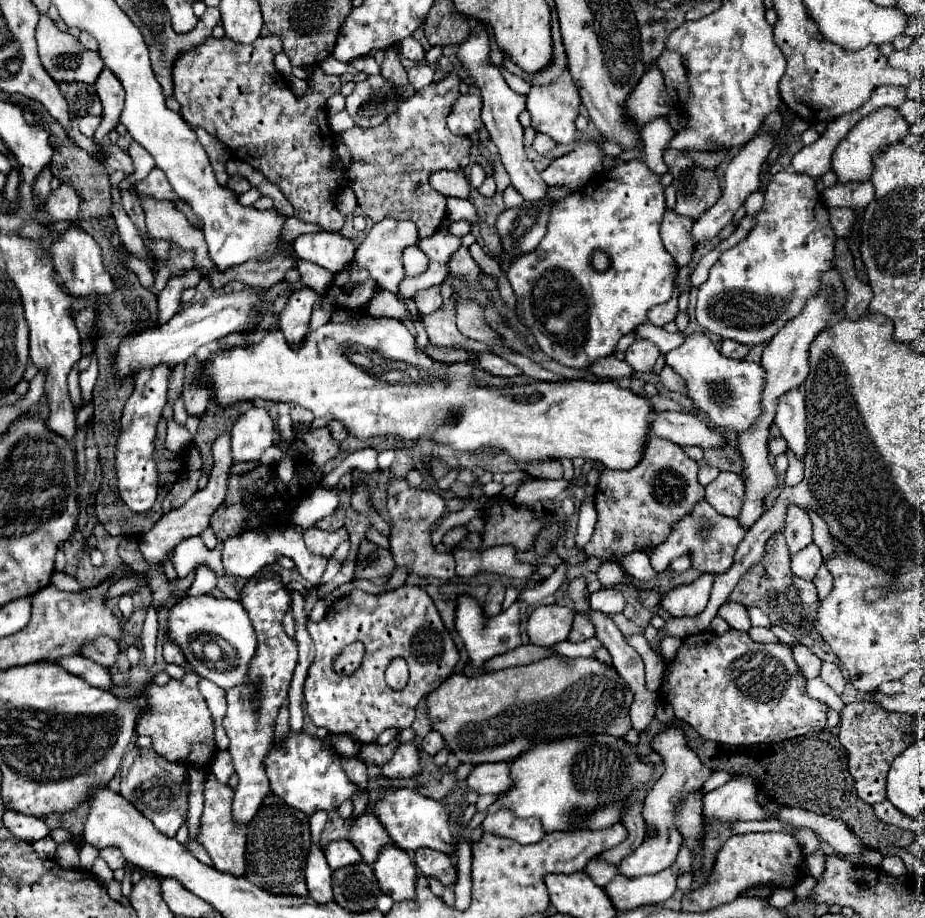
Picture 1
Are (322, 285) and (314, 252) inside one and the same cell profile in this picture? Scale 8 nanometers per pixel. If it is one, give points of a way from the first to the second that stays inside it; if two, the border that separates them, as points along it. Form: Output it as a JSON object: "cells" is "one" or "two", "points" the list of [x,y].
{"cells":"two","points":[[298,261],[304,260],[310,263],[315,263],[316,265],[324,267],[324,269],[328,269],[328,271],[331,271],[333,274],[335,274]]}

